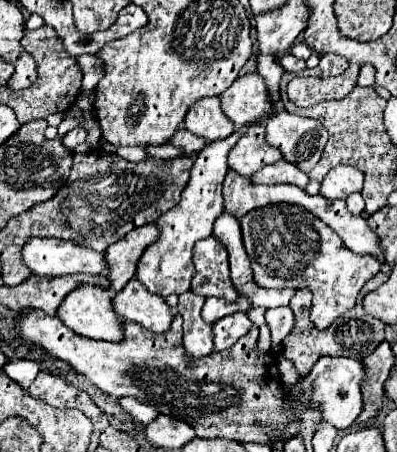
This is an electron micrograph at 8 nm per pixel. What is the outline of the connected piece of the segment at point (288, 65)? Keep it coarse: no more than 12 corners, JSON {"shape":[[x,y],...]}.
{"shape":[[292,54],[280,58],[280,64],[288,72],[302,72],[306,64],[302,68],[298,66],[302,60],[294,58]]}

